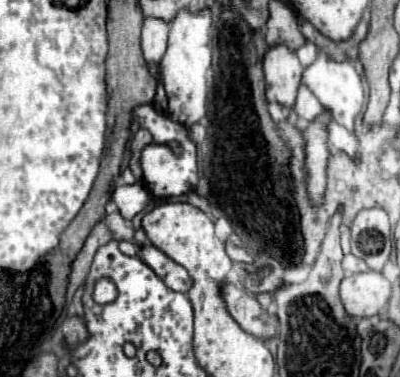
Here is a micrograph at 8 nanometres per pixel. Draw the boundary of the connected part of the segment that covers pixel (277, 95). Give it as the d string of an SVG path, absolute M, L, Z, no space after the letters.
M274 46L264 54L264 76L266 76L266 98L282 106L292 106L300 86L302 66L294 52L286 46Z

